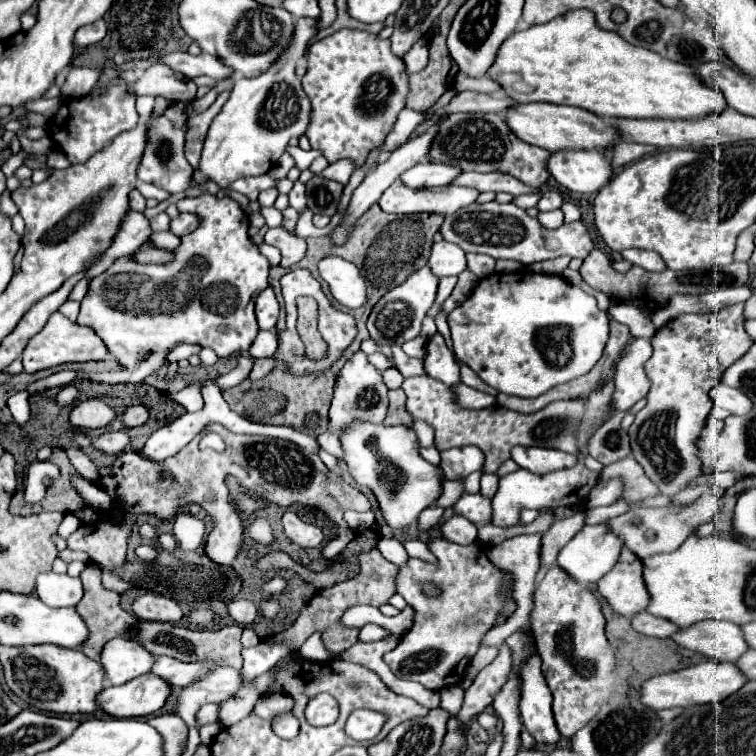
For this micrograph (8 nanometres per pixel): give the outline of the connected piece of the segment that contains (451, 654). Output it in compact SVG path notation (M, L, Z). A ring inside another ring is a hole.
M433 539L429 541L429 551L437 557L437 565L425 563L421 559L409 559L405 565L399 567L397 571L397 579L395 579L395 591L399 595L403 595L403 599L415 609L415 625L411 627L411 631L407 631L407 635L403 635L403 639L399 641L399 645L385 653L385 663L389 665L389 669L399 677L399 679L409 679L409 681L417 681L421 683L425 689L433 689L439 691L443 687L449 685L457 685L461 683L469 661L473 659L473 655L477 653L479 641L483 639L483 635L487 633L487 617L489 621L489 629L491 625L495 625L495 617L499 611L505 611L505 617L509 617L515 611L515 601L511 597L511 589L513 589L513 575L505 575L501 569L497 569L485 555L485 547L481 545L481 541L475 541L473 545L457 545L445 539ZM425 583L433 583L439 587L439 597L429 597L423 593L423 585ZM503 583L509 583L507 593L509 599L501 601L497 597L499 589Z

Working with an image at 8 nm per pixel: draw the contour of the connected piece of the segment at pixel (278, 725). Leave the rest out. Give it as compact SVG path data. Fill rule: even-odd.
M291 711L275 715L273 721L271 721L271 727L283 739L293 739L299 733L299 721Z

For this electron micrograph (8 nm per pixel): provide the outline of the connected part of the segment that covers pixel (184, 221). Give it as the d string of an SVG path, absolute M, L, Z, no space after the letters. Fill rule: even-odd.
M181 213L177 219L171 221L171 233L177 235L177 237L183 237L187 233L191 233L195 227L197 227L199 219L191 213Z

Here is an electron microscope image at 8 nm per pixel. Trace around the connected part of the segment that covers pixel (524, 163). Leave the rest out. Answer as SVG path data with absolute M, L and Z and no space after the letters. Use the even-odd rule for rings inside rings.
M453 113L439 129L439 137L435 137L435 145L431 145L429 153L431 161L447 161L451 165L459 165L463 171L501 171L511 173L527 185L543 187L549 179L547 159L549 151L529 145L515 137L515 133L507 127L503 115L497 113Z

